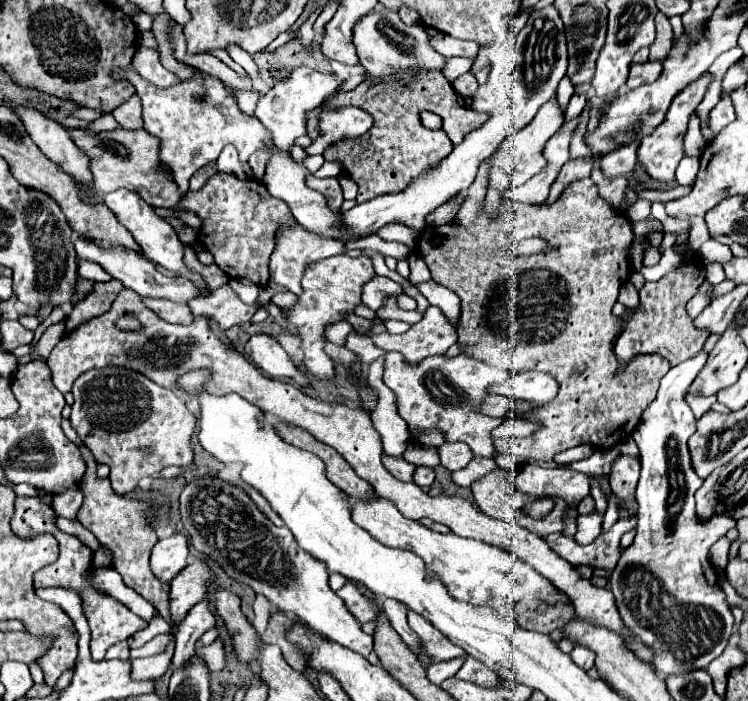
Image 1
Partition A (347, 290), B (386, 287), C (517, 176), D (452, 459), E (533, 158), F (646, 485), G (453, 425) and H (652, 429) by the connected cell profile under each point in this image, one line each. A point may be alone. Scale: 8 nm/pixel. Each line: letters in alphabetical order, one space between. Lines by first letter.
A
B
C E
D
F H
G

